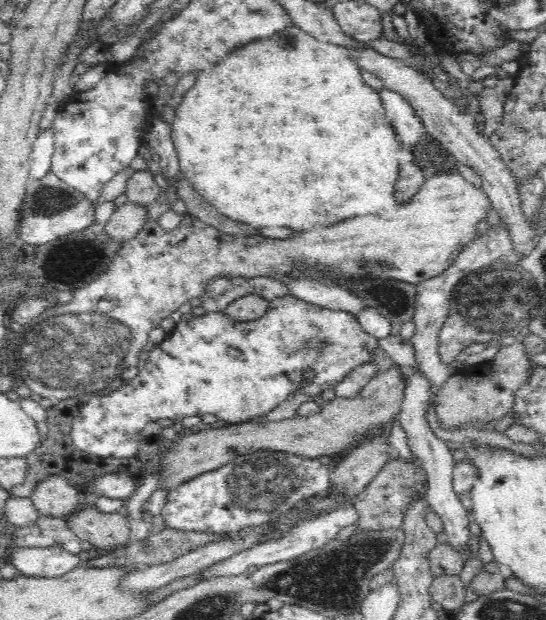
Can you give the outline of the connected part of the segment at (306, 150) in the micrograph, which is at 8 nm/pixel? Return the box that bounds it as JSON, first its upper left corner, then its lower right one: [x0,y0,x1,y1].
[171,26,408,232]

